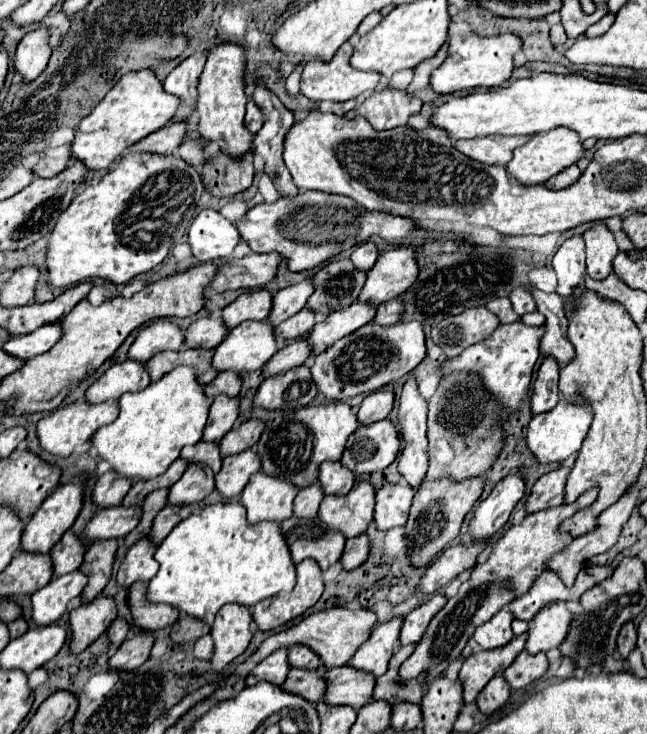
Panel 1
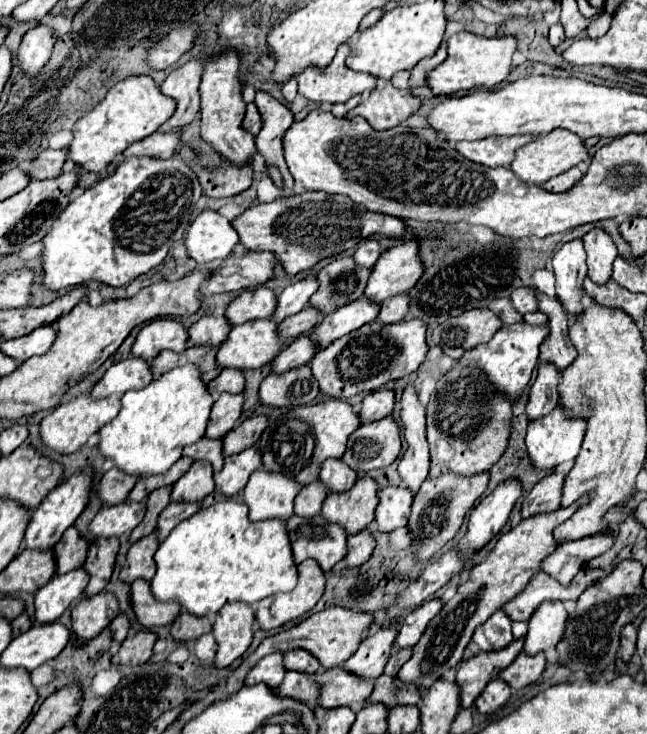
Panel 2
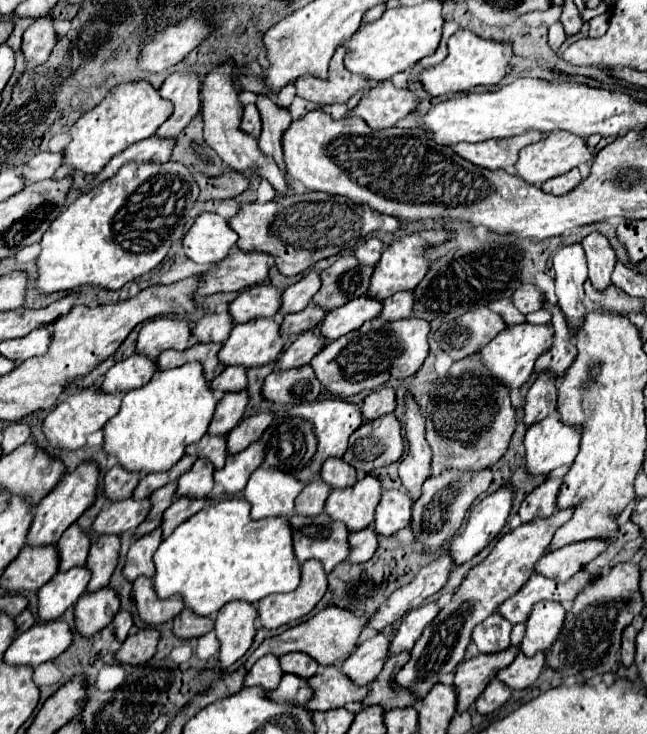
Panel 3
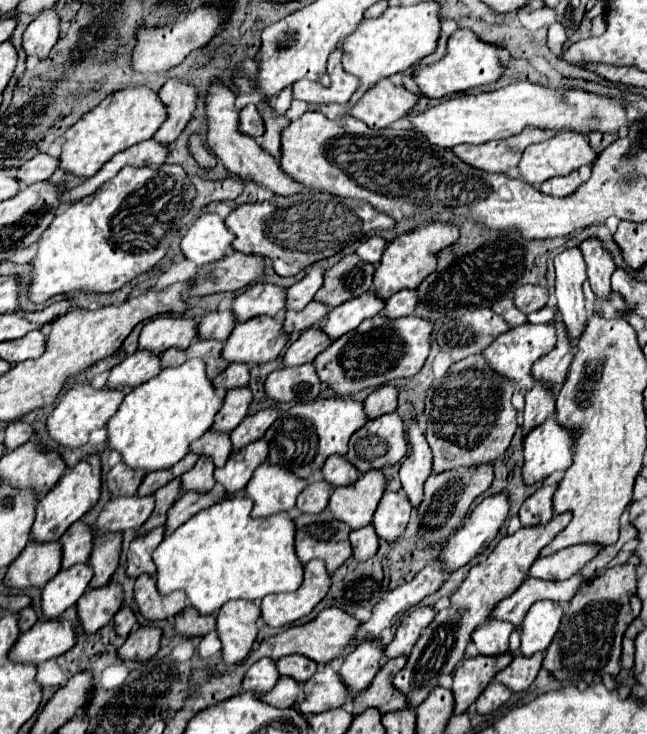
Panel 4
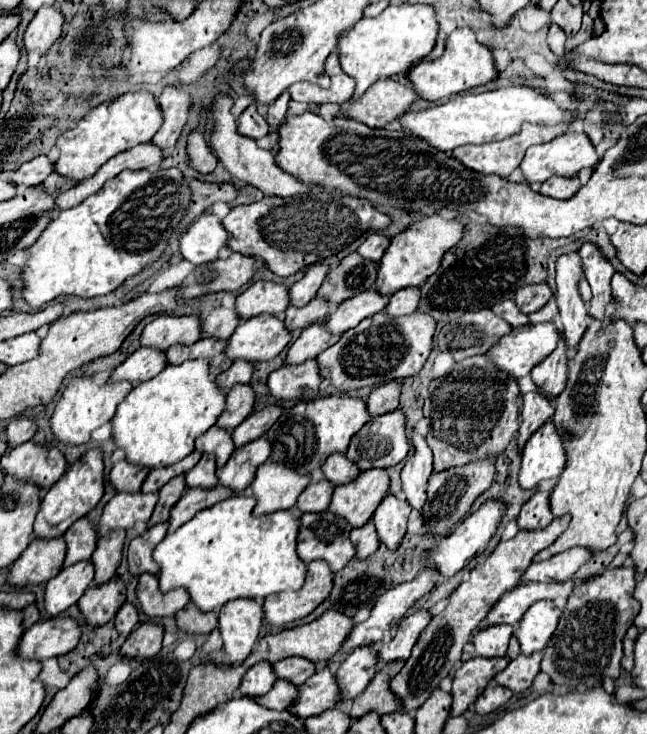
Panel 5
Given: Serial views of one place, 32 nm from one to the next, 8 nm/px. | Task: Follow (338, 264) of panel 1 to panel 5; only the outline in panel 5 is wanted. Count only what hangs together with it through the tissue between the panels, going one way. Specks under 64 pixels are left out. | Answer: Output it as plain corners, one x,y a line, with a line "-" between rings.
352,252
330,270
322,288
318,290
318,296
324,296
332,304
340,304
354,294
370,290
376,282
376,272
376,262
362,258
358,252

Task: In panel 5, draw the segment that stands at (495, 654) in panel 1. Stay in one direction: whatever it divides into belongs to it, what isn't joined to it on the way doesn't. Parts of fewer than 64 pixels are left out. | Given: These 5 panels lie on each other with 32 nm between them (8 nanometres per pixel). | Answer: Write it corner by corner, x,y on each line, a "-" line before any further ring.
472,658
468,662
462,662
454,676
452,676
452,708
450,716
460,716
468,710
468,706
486,690
486,686
492,682
492,678
504,670
508,664
506,658
500,660
484,660
484,658

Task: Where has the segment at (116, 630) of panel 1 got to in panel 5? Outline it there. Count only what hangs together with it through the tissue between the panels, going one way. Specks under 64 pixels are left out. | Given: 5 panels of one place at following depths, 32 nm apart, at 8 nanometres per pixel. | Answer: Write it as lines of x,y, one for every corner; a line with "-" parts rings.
130,602
122,604
122,608
116,614
116,630
120,634
128,636
134,630
136,624
138,624
138,610
136,610
136,606
130,604

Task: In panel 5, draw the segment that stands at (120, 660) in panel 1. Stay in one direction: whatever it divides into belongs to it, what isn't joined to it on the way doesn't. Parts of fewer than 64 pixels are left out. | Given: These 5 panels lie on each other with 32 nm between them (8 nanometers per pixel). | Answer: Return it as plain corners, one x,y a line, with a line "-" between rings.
156,622
138,624
138,628
126,638
120,652
128,658
152,658
162,648
162,634
164,626

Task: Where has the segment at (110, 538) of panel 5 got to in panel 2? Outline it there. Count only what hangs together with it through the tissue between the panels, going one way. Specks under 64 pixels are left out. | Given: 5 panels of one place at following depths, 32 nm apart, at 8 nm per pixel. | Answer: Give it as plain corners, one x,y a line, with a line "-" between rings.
94,538
88,550
88,558
84,562
84,570
90,574
90,582
86,586
86,596
92,596
96,592
102,592
112,576
116,554
118,554
120,542
118,538

